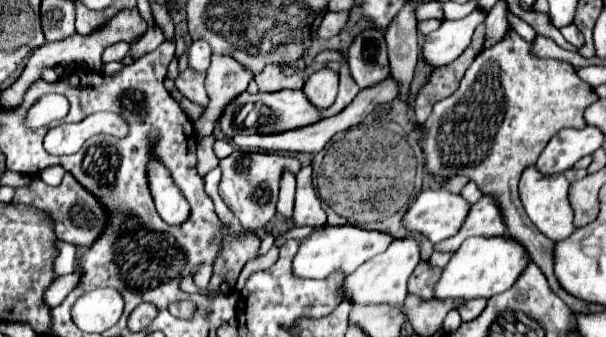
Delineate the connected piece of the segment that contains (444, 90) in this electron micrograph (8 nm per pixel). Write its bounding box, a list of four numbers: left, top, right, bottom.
[414,24,484,124]

